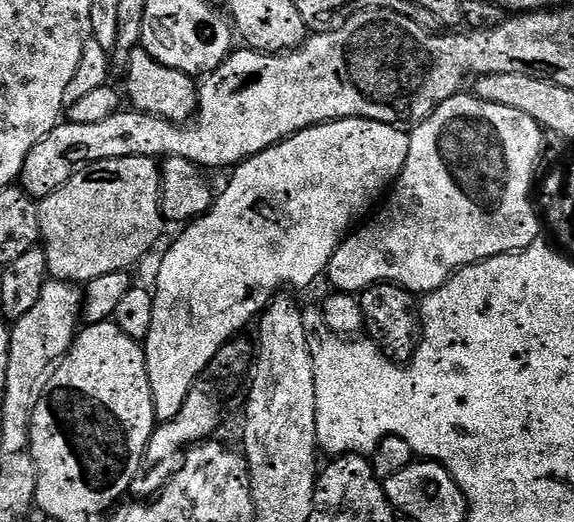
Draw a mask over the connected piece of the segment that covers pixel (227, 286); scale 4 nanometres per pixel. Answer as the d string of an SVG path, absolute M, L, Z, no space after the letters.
M345 118L339 122L326 122L323 126L310 126L307 130L301 130L299 134L292 135L291 138L285 138L277 146L252 156L247 162L241 162L238 166L233 167L231 174L234 175L231 176L230 183L223 190L220 190L214 207L202 218L195 218L193 222L189 223L183 229L186 231L171 244L170 251L162 258L162 267L159 268L158 279L154 282L152 328L146 337L144 349L146 351L148 380L152 388L154 417L159 423L167 422L176 417L180 408L184 408L184 400L188 400L188 392L192 392L192 388L205 375L202 373L211 369L214 358L225 348L226 343L237 339L241 335L238 333L250 321L251 325L261 315L279 291L283 288L290 288L286 286L310 286L321 274L323 277L329 271L330 261L338 250L338 245L342 243L343 238L351 233L355 223L363 217L361 214L370 205L373 207L387 193L388 187L398 181L398 173L404 168L404 160L408 160L409 143L409 133L405 129L402 131L402 128L397 125L388 122L373 122L363 118Z

